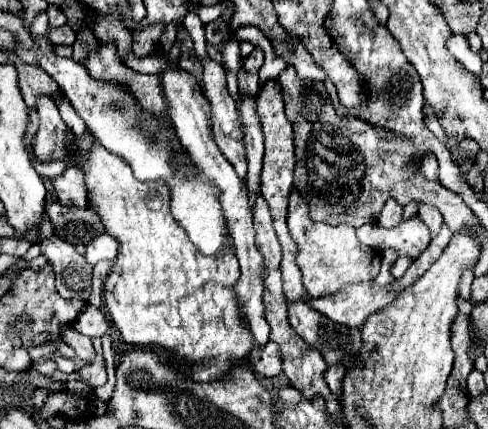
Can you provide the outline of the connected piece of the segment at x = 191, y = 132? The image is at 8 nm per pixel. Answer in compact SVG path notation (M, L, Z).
M167 65L165 71L161 73L161 85L163 85L163 93L165 93L165 97L171 105L171 125L175 129L181 145L191 153L197 167L221 189L219 199L221 199L221 205L223 205L223 213L229 221L229 231L231 231L231 237L233 237L235 255L237 255L239 265L241 265L241 279L239 279L235 289L239 291L239 299L241 299L243 309L247 313L249 327L251 327L251 333L255 337L255 343L265 345L269 341L269 325L267 325L265 315L263 315L263 301L261 301L261 297L249 293L249 291L261 291L263 293L265 265L263 265L263 255L255 247L253 215L251 215L251 207L249 207L249 199L247 199L245 181L237 177L233 165L223 157L219 147L215 145L215 137L211 133L211 105L207 105L207 99L203 97L195 77L187 71L179 69L179 67Z

